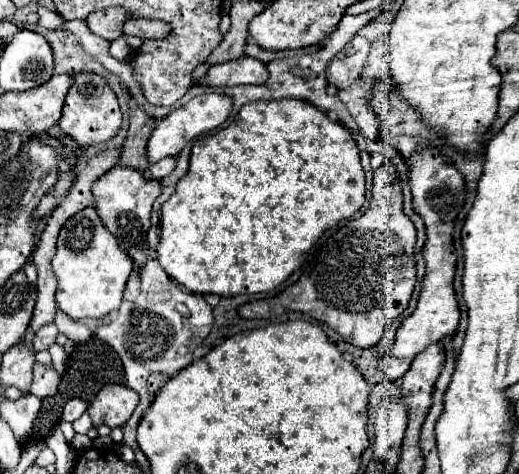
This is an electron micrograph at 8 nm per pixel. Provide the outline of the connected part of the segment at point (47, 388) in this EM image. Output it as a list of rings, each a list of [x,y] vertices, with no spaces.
[[[35,363],[33,367],[33,381],[30,393],[40,399],[52,397],[56,393],[56,387],[60,383],[60,375],[52,365],[42,365]]]

